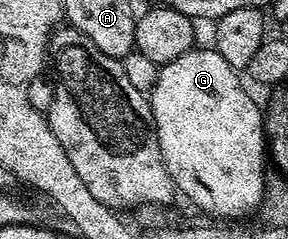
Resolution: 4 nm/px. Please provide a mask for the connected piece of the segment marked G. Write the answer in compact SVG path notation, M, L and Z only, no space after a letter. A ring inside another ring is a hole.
M192 49L188 53L184 53L180 57L176 57L176 61L161 64L158 72L158 79L155 81L153 90L149 92L150 107L154 111L154 128L158 134L160 141L160 149L164 157L164 165L168 169L168 173L172 177L175 188L179 192L182 191L199 207L202 211L207 211L210 215L215 215L218 221L234 221L230 219L238 219L241 215L246 215L249 211L254 211L257 207L261 208L264 203L264 196L268 191L268 175L262 172L262 159L264 163L264 115L254 104L254 99L248 92L242 88L239 72L232 69L232 65L228 65L228 61L224 61L224 57L220 57L220 53L213 49L207 51L198 51Z

